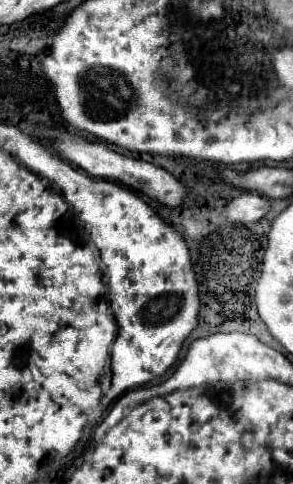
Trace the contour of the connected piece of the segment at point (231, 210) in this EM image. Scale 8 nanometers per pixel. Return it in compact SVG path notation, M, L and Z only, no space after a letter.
M241 194L225 206L225 216L237 224L259 222L271 210L271 200L259 194Z

